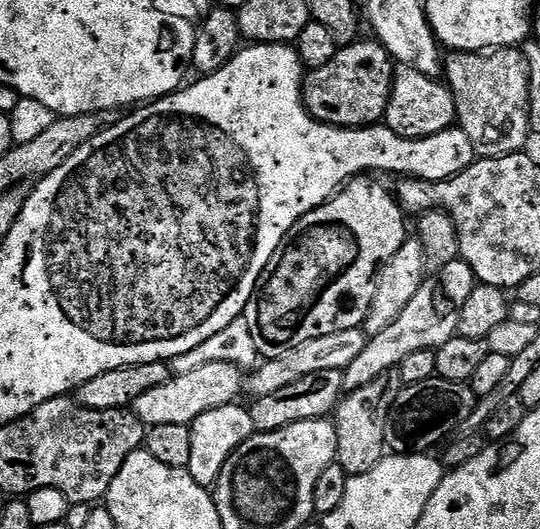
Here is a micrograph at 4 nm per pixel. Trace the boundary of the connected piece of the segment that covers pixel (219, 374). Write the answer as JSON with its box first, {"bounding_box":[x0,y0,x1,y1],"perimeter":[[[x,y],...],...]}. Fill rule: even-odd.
{"bounding_box":[134,361,246,428],"perimeter":[[[210,361],[210,365],[198,365],[198,369],[173,374],[172,378],[166,381],[166,385],[158,385],[156,388],[142,393],[142,397],[138,397],[138,401],[134,405],[136,416],[144,422],[145,428],[158,425],[190,425],[198,417],[202,417],[202,413],[206,413],[210,409],[222,409],[226,405],[236,403],[239,395],[243,396],[246,391],[246,375],[243,373],[242,367],[233,363]]]}

